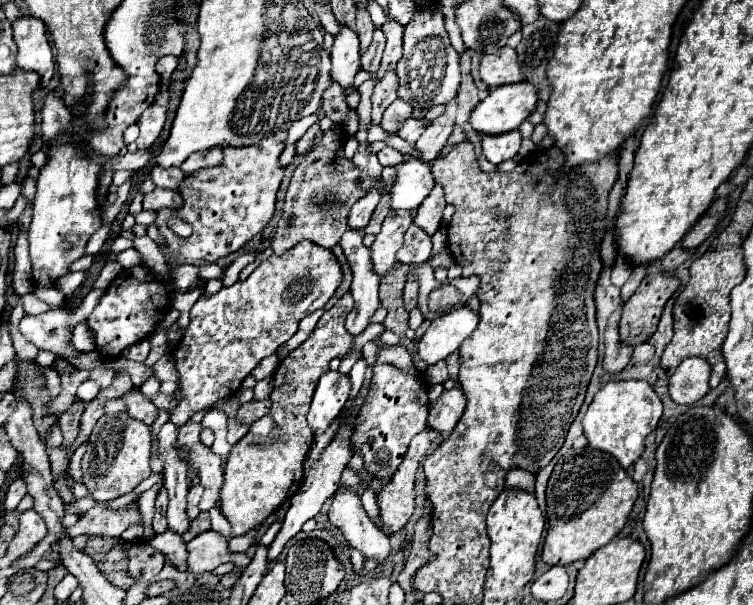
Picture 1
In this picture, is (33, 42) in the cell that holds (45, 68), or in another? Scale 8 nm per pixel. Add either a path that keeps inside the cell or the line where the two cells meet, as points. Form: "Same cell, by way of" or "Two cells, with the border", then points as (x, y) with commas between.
Same cell, by way of (38, 54)

